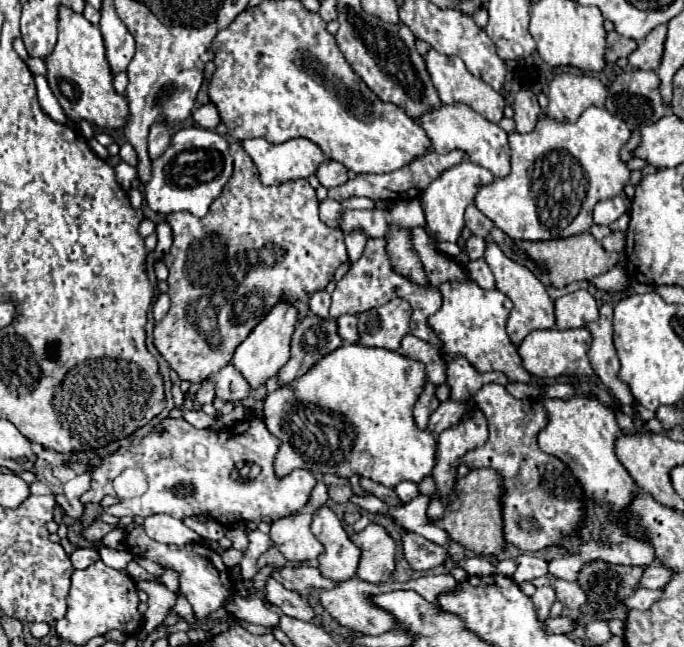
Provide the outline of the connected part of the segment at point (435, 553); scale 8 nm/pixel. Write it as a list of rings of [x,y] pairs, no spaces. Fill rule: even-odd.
[[[407,532],[403,536],[403,552],[413,570],[431,570],[447,560],[447,552],[443,546],[437,546],[413,532]]]

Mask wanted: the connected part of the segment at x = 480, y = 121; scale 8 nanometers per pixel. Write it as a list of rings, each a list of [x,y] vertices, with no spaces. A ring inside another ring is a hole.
[[[441,104],[419,116],[419,124],[431,140],[431,146],[439,154],[447,154],[451,150],[465,150],[467,158],[483,168],[487,168],[495,178],[503,178],[509,174],[509,156],[511,150],[507,146],[507,132],[501,130],[495,122],[489,122],[467,104]]]

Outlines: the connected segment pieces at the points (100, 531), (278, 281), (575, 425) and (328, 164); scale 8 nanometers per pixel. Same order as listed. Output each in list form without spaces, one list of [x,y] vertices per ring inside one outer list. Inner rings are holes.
[[[95,520],[93,524],[89,524],[87,528],[83,528],[83,538],[87,540],[101,540],[109,530],[113,530],[115,526],[113,524],[105,524],[103,520]]]
[[[231,140],[229,152],[235,160],[235,170],[221,194],[213,200],[209,212],[203,218],[189,212],[167,216],[167,222],[173,228],[173,246],[165,256],[169,268],[167,294],[171,296],[171,308],[167,316],[155,324],[153,344],[171,370],[191,384],[199,384],[227,366],[235,348],[277,302],[283,298],[287,302],[297,302],[311,296],[315,290],[325,288],[335,270],[347,260],[343,230],[329,228],[319,220],[319,200],[315,188],[311,188],[305,178],[289,180],[279,186],[265,186],[239,140]]]
[[[571,396],[569,400],[561,398],[543,398],[543,408],[547,410],[549,424],[539,432],[539,448],[547,454],[555,454],[563,460],[575,474],[575,478],[583,484],[585,490],[585,508],[587,518],[579,532],[581,548],[577,554],[567,558],[557,558],[549,562],[549,570],[543,578],[533,579],[535,587],[547,586],[553,578],[563,578],[575,582],[583,564],[591,560],[603,560],[611,564],[625,564],[625,566],[641,566],[647,568],[655,560],[649,542],[639,542],[627,536],[627,530],[621,522],[621,514],[635,498],[637,486],[627,470],[615,456],[615,438],[619,438],[621,428],[615,420],[615,414],[607,410],[597,398],[593,396]]]
[[[325,160],[317,168],[317,178],[325,188],[333,188],[347,182],[347,168],[341,162]]]

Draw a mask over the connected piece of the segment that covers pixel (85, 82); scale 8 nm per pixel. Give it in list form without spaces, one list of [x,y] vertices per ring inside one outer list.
[[[63,6],[59,10],[59,40],[45,58],[47,80],[71,120],[87,120],[101,128],[121,128],[127,124],[127,100],[113,88],[113,72],[105,58],[105,44],[99,26],[91,24],[83,14]]]

